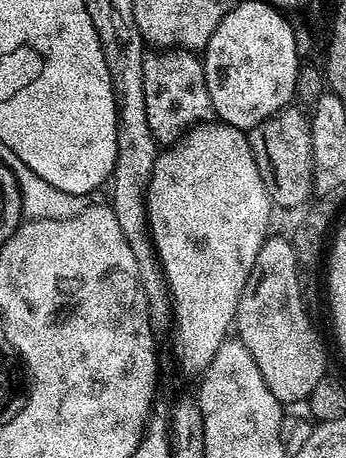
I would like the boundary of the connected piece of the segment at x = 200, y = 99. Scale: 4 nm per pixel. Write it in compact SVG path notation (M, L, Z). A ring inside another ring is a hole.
M153 49L146 54L143 61L143 101L147 109L147 125L161 145L176 143L189 128L214 118L202 60L194 52L184 49Z

